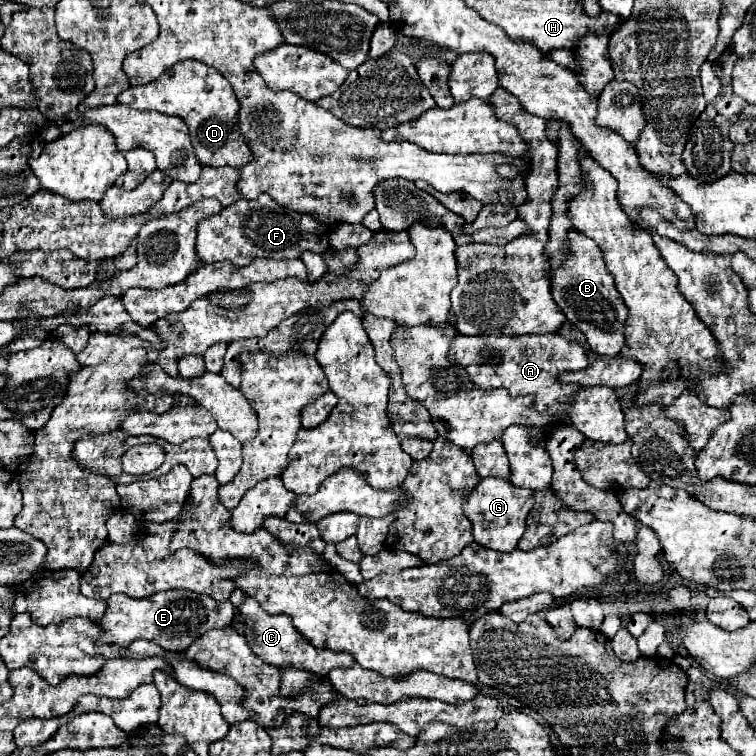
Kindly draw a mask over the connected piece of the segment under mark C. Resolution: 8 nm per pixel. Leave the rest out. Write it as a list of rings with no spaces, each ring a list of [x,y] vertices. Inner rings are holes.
[[[248,598],[240,608],[236,608],[234,614],[234,622],[232,628],[238,634],[244,634],[250,648],[254,650],[254,654],[258,658],[262,658],[266,664],[272,666],[294,666],[300,670],[312,670],[318,676],[328,676],[328,672],[332,668],[346,668],[350,664],[354,664],[354,656],[352,654],[338,654],[334,650],[322,650],[322,648],[314,648],[310,646],[310,642],[306,642],[306,638],[302,638],[302,634],[298,634],[298,630],[294,630],[294,626],[290,626],[290,618],[286,618],[286,614],[266,614],[266,610],[262,610],[262,606],[254,600]]]

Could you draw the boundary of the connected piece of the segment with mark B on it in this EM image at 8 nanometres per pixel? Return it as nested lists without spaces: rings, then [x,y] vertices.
[[[572,230],[570,250],[572,250],[572,258],[568,258],[552,276],[550,288],[554,294],[554,302],[566,314],[566,318],[584,332],[590,348],[596,354],[614,358],[620,354],[622,346],[626,344],[624,326],[628,318],[628,308],[614,286],[612,274],[606,270],[602,250],[598,248],[598,244],[586,238],[584,234]]]

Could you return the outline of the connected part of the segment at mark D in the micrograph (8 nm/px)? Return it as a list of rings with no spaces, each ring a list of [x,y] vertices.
[[[184,60],[176,62],[170,70],[144,86],[132,86],[118,96],[118,102],[128,104],[136,110],[158,110],[168,116],[180,116],[186,120],[194,152],[202,166],[236,166],[242,168],[252,162],[250,146],[246,138],[238,134],[238,106],[236,94],[230,82],[214,68],[198,62]]]

